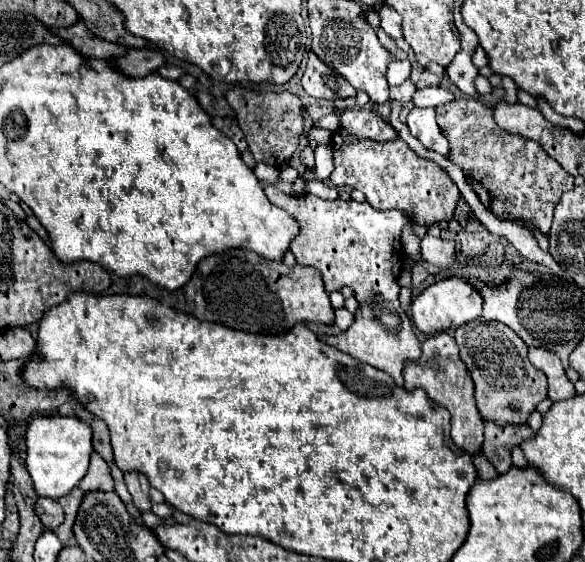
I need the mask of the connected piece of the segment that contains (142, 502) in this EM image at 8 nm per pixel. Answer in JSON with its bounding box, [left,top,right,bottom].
[124,472,152,512]

